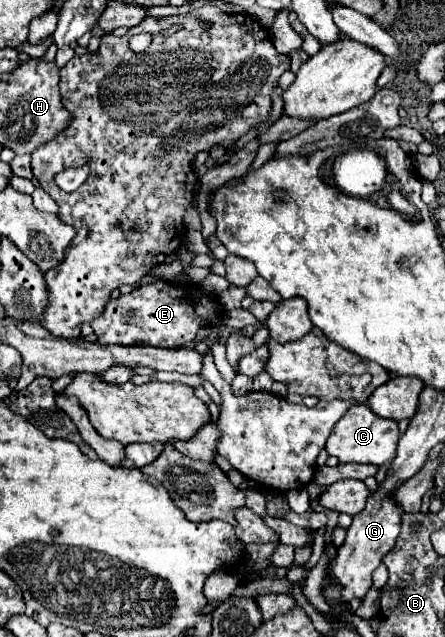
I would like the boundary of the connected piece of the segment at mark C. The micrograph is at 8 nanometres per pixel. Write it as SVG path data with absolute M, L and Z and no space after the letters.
M368 404L352 406L332 428L332 434L326 442L326 450L330 456L340 458L340 462L364 462L374 466L384 466L394 458L394 448L398 442L400 430L396 420L386 420L376 416Z

